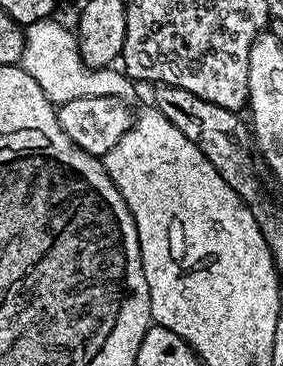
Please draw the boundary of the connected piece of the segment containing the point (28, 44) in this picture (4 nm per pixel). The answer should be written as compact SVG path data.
M57 19L36 21L25 29L25 46L19 64L29 72L31 79L35 79L35 83L39 83L39 87L43 87L47 99L54 106L61 106L68 98L99 96L103 93L102 74L81 60L74 30L64 29Z

